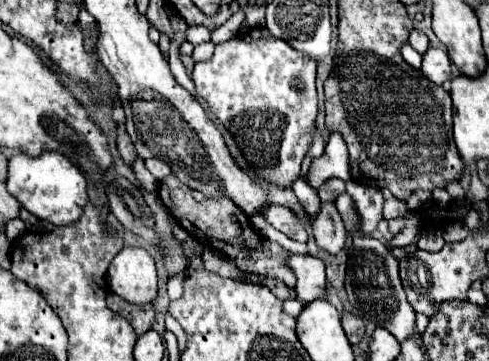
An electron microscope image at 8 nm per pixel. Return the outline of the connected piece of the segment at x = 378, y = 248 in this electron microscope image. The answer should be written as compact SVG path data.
M339 194L339 198L335 200L335 206L345 222L345 228L349 234L353 234L353 252L347 264L347 294L349 294L349 302L353 304L353 308L357 312L361 312L363 318L371 320L375 326L387 328L399 342L409 340L409 338L417 338L417 326L415 326L415 310L409 306L407 298L405 298L405 290L401 286L399 280L399 262L397 258L391 256L389 248L373 238L365 238L365 234L361 232L361 218L357 214L357 208L353 206L353 200L349 198L349 194Z

